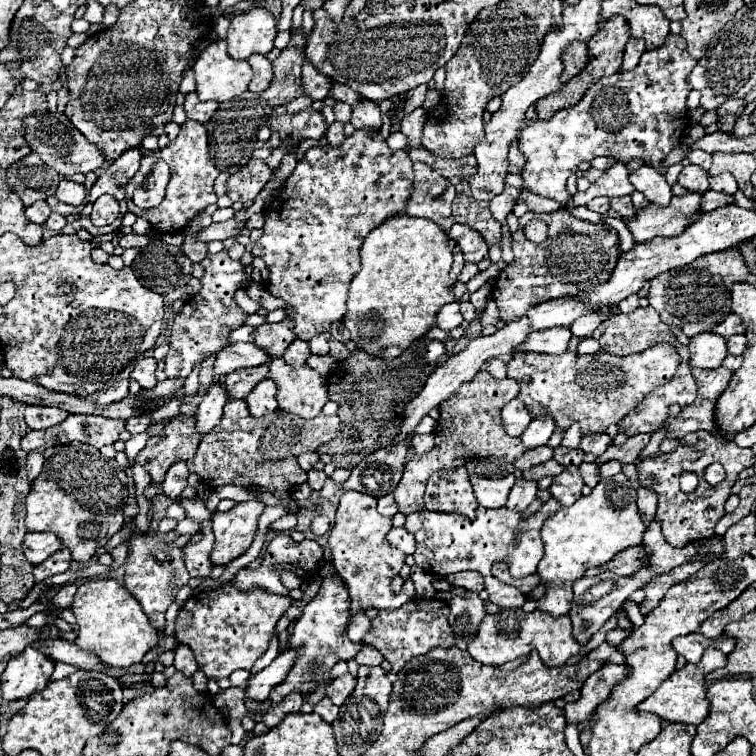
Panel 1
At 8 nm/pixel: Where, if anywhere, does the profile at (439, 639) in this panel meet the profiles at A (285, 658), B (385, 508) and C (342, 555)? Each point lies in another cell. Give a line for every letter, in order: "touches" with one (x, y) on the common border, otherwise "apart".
A: apart
B: apart
C: touches (397, 607)

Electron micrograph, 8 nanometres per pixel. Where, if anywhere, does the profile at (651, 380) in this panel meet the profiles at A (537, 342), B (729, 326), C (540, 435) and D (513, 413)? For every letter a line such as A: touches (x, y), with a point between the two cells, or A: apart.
A: touches (541, 353)
B: apart
C: touches (551, 417)
D: touches (526, 406)

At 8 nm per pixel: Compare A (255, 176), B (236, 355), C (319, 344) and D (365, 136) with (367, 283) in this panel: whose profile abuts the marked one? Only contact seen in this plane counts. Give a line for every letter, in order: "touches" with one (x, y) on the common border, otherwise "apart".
A: apart
B: apart
C: apart
D: touches (360, 259)

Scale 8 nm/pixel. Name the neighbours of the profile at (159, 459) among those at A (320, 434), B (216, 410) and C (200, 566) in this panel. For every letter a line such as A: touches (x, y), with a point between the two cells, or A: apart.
A: touches (196, 450)
B: touches (196, 425)
C: apart

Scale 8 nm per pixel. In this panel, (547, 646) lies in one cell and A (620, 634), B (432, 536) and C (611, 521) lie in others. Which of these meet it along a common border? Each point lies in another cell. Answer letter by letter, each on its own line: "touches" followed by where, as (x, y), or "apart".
A: apart
B: touches (511, 607)
C: touches (551, 613)

